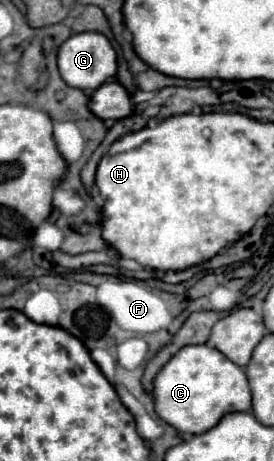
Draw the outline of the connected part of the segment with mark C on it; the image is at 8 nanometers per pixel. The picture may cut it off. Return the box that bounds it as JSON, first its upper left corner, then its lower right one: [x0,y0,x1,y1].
[154,345,252,435]

